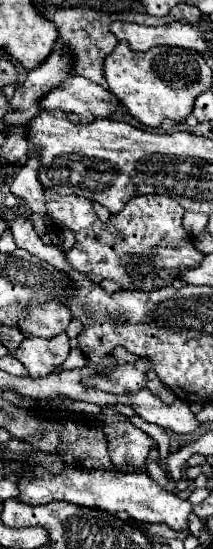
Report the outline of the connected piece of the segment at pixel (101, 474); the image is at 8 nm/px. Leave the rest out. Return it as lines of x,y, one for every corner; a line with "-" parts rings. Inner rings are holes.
35,468
35,480
19,480
17,482
21,496
19,500
39,506
53,500
63,500
87,508
101,508
111,514
125,512
129,518
145,524
167,524
173,530
185,530
187,528
187,516
191,514
191,504
187,500
181,500
175,494
165,492
155,480
147,476
147,472
137,474
115,474
109,470
81,470
81,468
65,468
61,474
53,476
45,472
43,468

